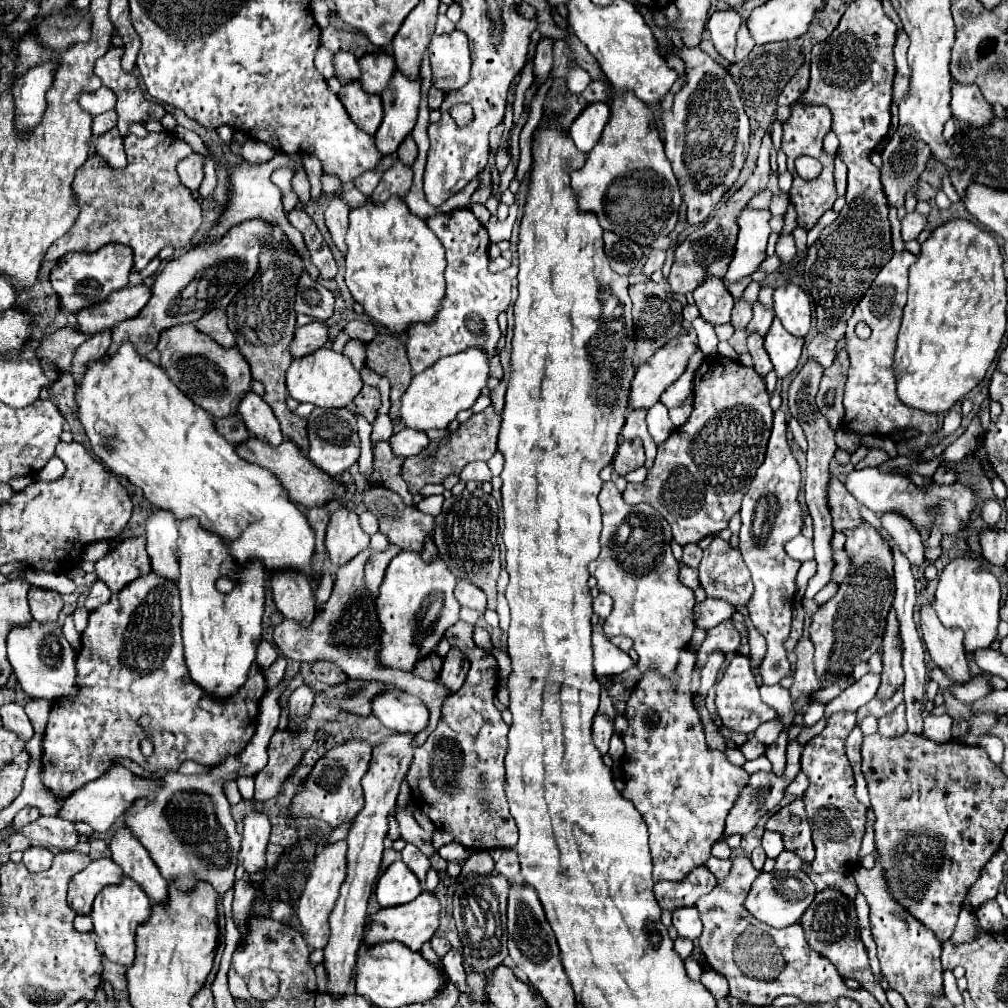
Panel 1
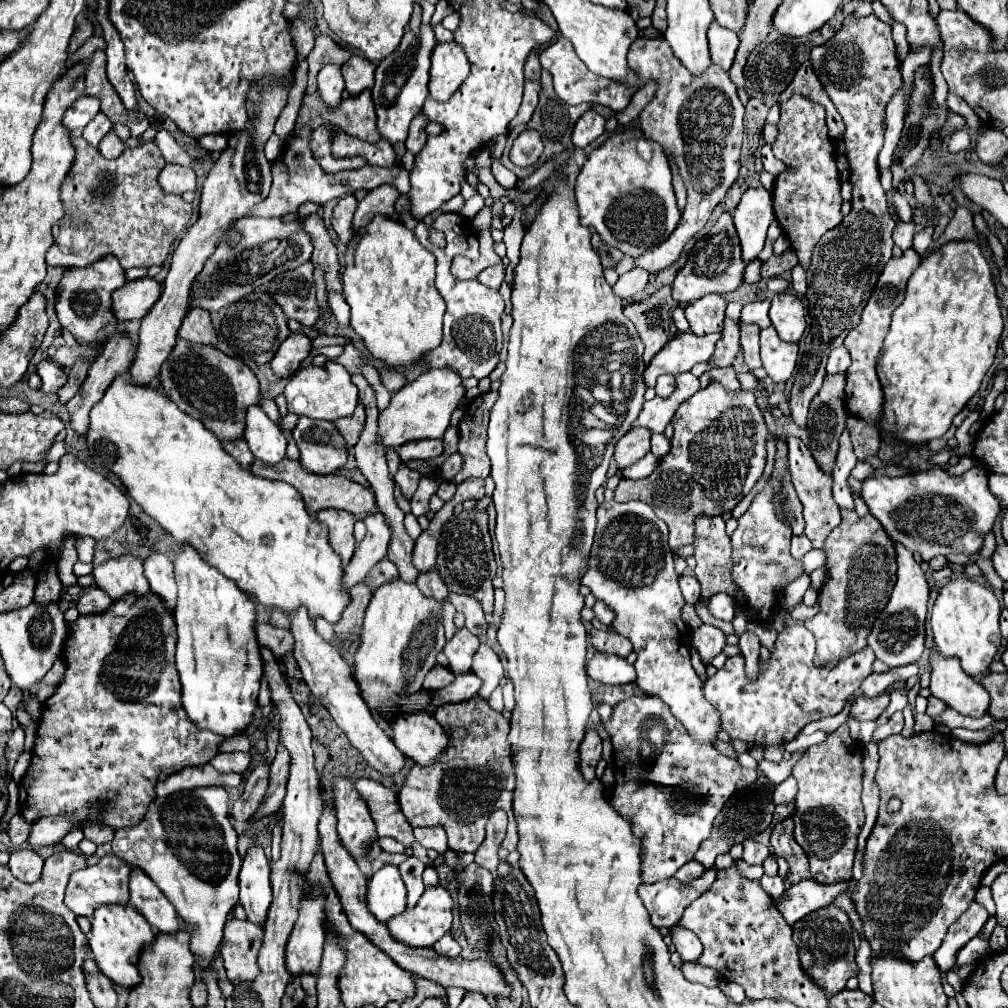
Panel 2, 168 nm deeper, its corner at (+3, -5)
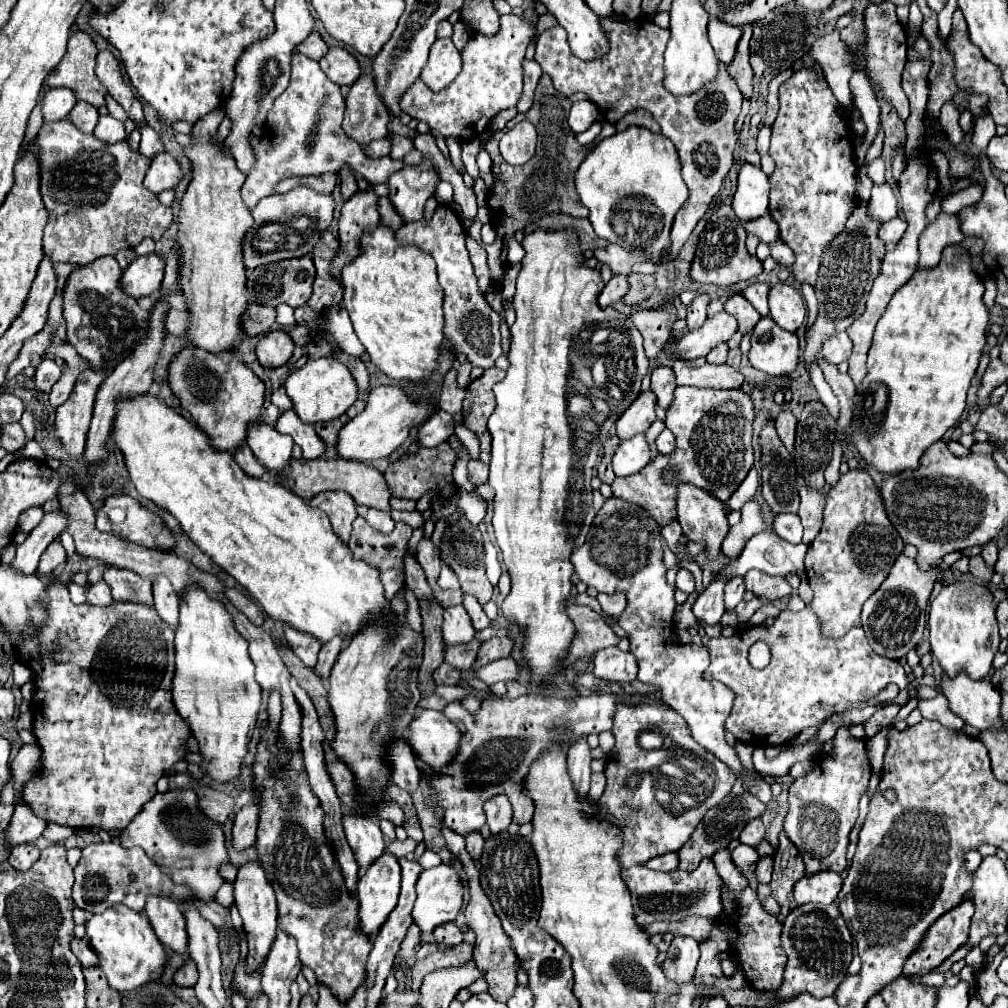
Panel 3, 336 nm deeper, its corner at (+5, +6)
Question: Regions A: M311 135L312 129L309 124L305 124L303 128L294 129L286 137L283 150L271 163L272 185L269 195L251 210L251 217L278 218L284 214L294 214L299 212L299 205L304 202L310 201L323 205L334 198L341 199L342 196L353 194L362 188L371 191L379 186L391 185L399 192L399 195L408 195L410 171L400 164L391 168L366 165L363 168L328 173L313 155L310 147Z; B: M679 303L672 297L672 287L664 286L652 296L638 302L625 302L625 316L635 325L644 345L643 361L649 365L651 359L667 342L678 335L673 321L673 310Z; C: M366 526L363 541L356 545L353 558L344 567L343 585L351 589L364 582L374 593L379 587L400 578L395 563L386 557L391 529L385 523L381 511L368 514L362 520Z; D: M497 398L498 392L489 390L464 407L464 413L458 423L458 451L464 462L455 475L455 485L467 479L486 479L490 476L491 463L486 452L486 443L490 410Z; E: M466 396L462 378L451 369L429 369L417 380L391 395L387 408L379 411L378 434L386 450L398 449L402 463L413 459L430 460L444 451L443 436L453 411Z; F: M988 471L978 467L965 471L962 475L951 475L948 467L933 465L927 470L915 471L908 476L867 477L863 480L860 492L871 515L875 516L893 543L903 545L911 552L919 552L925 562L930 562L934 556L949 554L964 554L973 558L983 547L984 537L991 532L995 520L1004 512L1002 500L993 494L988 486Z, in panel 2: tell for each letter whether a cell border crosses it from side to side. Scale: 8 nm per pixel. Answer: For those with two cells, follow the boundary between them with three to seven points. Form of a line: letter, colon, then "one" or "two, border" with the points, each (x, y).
A: one
B: one
C: two, border (385, 557), (381, 557), (370, 568), (362, 578), (362, 581)
D: one
E: two, border (441, 439), (424, 438), (407, 441), (397, 448)
F: one

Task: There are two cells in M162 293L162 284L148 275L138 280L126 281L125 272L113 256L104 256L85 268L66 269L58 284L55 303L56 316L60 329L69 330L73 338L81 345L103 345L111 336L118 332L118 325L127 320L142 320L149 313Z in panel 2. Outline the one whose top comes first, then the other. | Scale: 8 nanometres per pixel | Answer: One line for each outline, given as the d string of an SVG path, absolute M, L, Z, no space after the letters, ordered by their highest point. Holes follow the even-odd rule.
M104 256L85 268L66 269L58 284L55 303L60 329L69 330L81 345L103 345L118 332L120 321L112 308L112 294L125 284L125 272L113 256Z
M148 275L138 280L126 281L112 294L112 308L120 323L142 320L162 293L162 284Z

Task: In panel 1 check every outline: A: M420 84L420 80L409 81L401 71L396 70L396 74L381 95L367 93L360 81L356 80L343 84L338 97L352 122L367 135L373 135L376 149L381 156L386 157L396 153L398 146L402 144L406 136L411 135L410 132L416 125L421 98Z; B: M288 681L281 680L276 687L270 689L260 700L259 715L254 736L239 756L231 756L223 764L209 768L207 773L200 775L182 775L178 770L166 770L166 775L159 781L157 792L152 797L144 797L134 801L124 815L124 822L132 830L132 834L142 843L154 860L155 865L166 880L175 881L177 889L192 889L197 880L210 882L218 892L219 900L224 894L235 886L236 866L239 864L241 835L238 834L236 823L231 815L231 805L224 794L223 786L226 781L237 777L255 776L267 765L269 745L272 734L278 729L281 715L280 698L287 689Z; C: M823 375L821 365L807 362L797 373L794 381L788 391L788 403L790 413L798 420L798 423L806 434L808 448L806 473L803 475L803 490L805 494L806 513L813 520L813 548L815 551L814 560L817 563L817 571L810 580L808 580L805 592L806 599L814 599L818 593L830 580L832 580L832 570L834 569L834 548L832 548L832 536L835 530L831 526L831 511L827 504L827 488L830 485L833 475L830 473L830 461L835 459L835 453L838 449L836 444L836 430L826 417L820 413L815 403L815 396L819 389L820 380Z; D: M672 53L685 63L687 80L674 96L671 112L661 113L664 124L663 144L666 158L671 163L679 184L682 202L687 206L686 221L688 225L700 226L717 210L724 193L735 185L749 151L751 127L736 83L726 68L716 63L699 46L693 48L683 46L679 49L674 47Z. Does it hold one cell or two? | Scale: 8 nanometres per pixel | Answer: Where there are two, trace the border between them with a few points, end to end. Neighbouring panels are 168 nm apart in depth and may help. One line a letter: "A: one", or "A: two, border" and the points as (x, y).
A: two, border (381, 95), (383, 115), (373, 136)
B: one
C: one
D: one

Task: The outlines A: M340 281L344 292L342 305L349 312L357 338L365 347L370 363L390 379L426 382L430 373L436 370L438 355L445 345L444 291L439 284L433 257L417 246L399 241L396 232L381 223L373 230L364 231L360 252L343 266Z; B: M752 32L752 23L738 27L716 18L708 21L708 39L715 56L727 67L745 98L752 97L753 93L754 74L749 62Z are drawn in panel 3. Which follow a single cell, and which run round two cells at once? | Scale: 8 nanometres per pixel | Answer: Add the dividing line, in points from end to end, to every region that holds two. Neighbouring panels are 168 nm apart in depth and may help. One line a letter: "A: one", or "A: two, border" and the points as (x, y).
A: one
B: two, border (742, 27), (741, 34), (736, 42), (734, 55), (725, 65)

